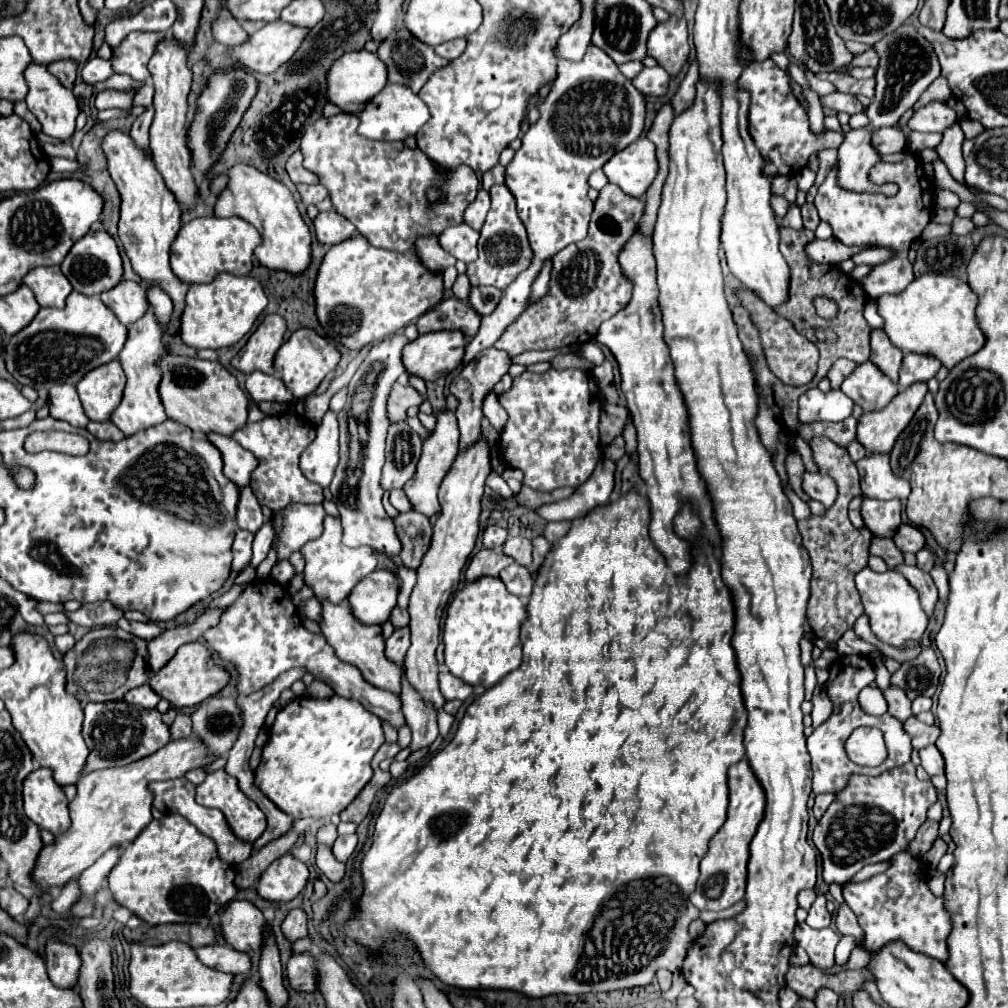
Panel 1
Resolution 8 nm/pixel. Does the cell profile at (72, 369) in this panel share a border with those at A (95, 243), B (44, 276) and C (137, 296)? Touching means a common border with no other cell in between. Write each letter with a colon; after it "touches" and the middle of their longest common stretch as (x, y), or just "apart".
A: touches (85, 294)
B: touches (58, 308)
C: touches (112, 311)

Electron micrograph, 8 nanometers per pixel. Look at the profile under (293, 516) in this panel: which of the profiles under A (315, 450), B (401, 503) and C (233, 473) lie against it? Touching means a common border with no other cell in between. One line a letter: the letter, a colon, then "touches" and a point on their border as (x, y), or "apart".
A: apart
B: apart
C: apart

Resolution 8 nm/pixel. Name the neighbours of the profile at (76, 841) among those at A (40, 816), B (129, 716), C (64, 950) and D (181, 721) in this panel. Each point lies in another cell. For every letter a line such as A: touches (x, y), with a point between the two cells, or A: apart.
A: touches (70, 822)
B: touches (132, 761)
C: apart
D: touches (181, 737)

